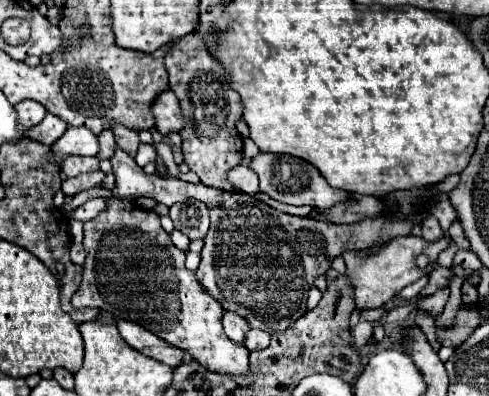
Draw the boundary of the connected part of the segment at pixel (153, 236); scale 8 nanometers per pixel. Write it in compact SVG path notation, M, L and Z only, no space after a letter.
M107 197L107 209L101 211L95 219L83 223L85 239L83 247L87 251L87 259L83 265L83 281L79 291L73 295L73 307L97 307L113 313L121 319L131 319L143 323L145 329L165 339L167 343L185 349L193 359L201 365L217 371L217 373L241 373L249 371L249 349L243 343L231 341L223 327L223 307L219 301L205 291L199 283L195 271L185 267L185 251L171 245L169 233L159 225L159 215L147 211L143 207L131 207L131 201L119 197Z

